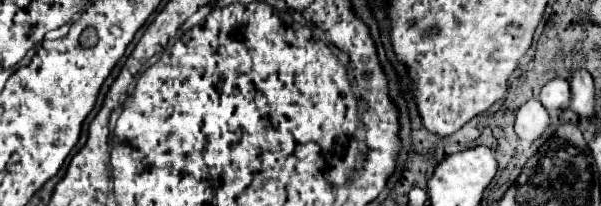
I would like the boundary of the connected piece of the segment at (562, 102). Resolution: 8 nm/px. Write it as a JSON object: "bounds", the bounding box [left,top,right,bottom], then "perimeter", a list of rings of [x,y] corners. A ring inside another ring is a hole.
{"bounds":[539,79,571,111],"perimeter":[[[553,79],[553,81],[549,81],[549,83],[541,89],[539,101],[541,101],[543,107],[549,109],[549,111],[567,107],[569,101],[571,101],[571,85],[569,85],[569,81],[565,81],[565,79]]]}

